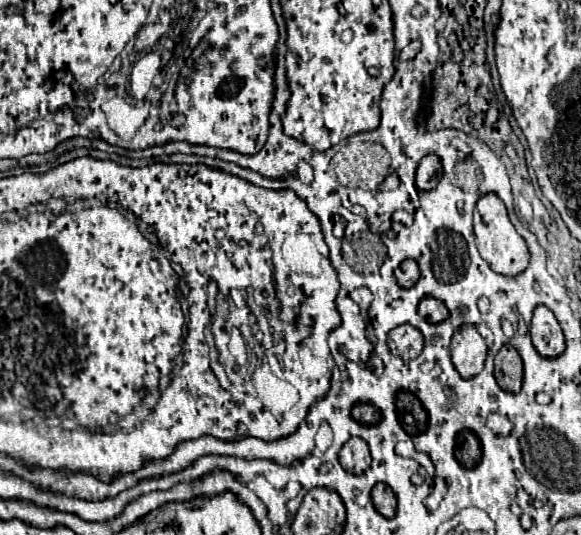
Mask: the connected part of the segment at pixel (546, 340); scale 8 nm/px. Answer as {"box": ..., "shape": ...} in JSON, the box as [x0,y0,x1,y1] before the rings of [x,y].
{"box":[529,306,565,358],"shape":[[[537,306],[533,314],[533,322],[529,328],[535,350],[545,358],[555,358],[565,352],[563,330],[555,318],[555,314],[547,306]]]}

